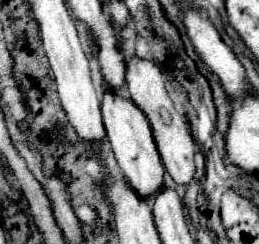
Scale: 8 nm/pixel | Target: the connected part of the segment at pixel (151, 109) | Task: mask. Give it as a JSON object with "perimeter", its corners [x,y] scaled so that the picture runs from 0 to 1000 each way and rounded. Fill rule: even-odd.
{"perimeter":[[[529,225],[514,242],[490,242],[490,365],[506,381],[506,414],[560,463],[560,480],[591,529],[598,594],[606,594],[606,619],[622,635],[622,660],[637,668],[637,693],[676,734],[676,750],[722,758],[753,709],[745,635],[761,619],[761,594],[730,545],[722,504],[683,463],[683,447],[676,447],[676,430],[668,430],[668,414],[637,365],[614,266],[598,266],[591,250],[544,242]]]}

